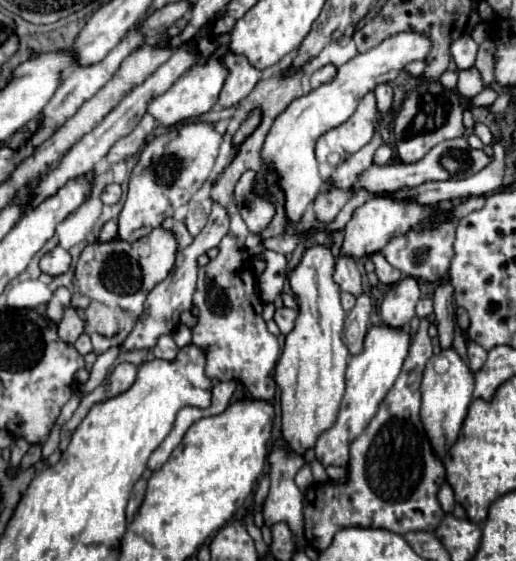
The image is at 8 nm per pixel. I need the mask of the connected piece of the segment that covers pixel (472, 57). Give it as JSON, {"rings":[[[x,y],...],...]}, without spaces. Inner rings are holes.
{"rings":[[[464,33],[460,39],[456,39],[456,43],[452,45],[452,57],[456,67],[462,69],[472,69],[474,61],[476,61],[476,53],[478,53],[478,45],[472,41],[472,37],[468,33]]]}

